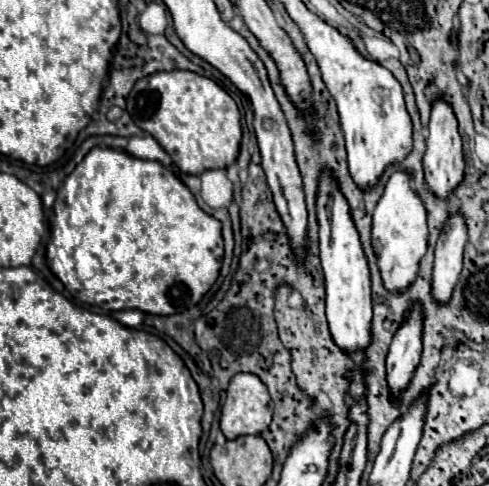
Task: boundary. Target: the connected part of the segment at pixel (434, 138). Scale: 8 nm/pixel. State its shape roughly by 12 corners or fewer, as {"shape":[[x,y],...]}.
{"shape":[[449,102],[431,106],[423,170],[447,198],[463,180],[457,118]]}

